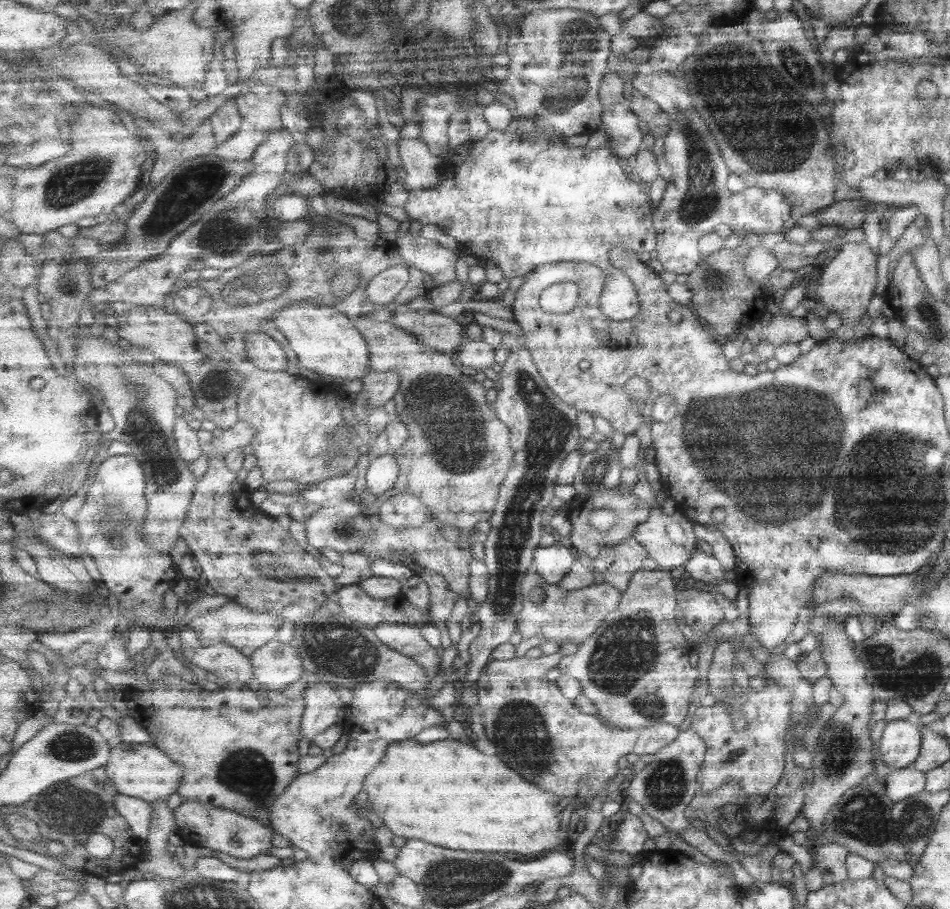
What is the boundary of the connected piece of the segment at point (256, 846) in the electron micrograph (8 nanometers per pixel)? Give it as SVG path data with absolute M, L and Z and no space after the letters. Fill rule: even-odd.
M197 800L183 802L177 810L177 832L185 838L183 842L189 846L205 846L211 850L219 850L223 854L251 860L259 854L267 854L267 850L273 846L275 830L267 824L263 824L257 818L251 816L241 816L239 812L227 810L227 808L213 808L211 804L203 804Z

